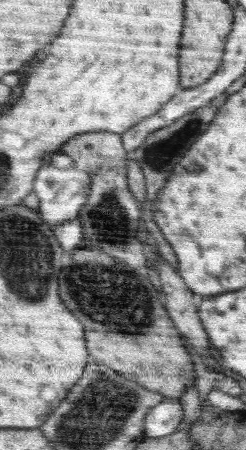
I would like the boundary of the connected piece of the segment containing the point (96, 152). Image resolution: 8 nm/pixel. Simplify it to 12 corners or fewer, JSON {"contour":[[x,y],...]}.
{"contour":[[79,134],[60,151],[95,175],[78,217],[86,246],[156,267],[128,190],[123,136]]}

